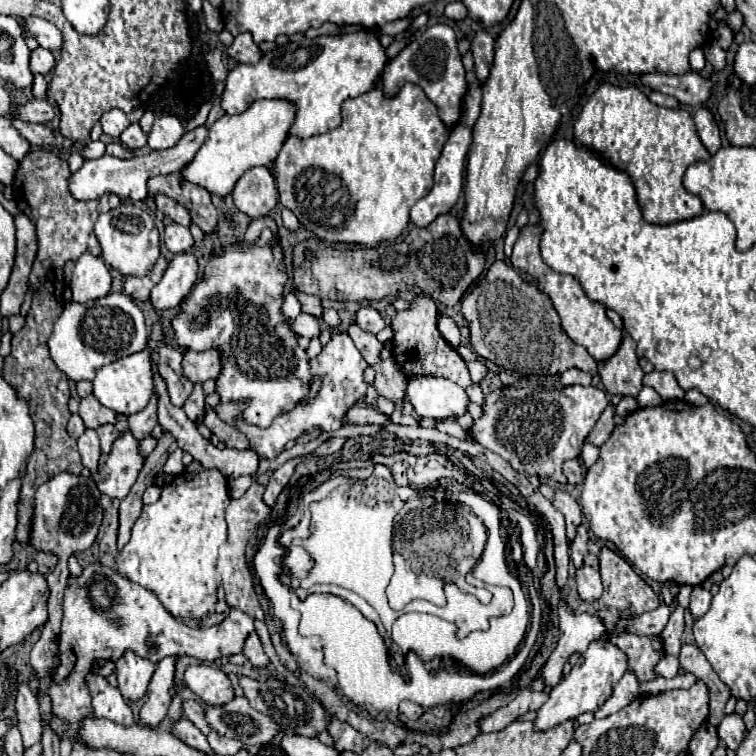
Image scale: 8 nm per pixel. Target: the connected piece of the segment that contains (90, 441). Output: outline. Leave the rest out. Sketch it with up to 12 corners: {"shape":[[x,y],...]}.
{"shape":[[95,430],[77,440],[83,466],[95,472],[101,456]]}

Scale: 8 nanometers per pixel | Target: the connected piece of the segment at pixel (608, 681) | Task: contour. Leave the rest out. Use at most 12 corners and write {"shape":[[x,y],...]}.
{"shape":[[593,640],[537,710],[535,732],[595,712],[627,656]]}

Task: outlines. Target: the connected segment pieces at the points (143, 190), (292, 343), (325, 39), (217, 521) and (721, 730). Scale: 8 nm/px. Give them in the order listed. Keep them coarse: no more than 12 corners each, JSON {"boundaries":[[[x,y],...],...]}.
{"boundaries":[[[185,132],[167,150],[129,160],[85,160],[71,176],[77,200],[145,200],[151,176],[179,172],[207,138]],[[269,228],[209,256],[171,344],[217,350],[215,392],[269,428],[309,394]],[[373,32],[289,42],[225,78],[221,108],[295,106],[289,136],[341,124],[385,66]],[[181,472],[117,572],[177,620],[213,614],[227,480]],[[725,716],[717,726],[719,740],[735,750],[747,734],[743,718]]]}

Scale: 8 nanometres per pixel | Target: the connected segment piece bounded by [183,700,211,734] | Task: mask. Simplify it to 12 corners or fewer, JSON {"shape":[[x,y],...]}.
{"shape":[[195,700],[183,702],[183,714],[203,734],[209,734],[205,712]]}

